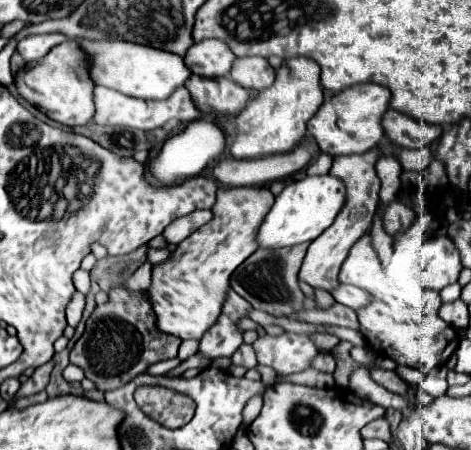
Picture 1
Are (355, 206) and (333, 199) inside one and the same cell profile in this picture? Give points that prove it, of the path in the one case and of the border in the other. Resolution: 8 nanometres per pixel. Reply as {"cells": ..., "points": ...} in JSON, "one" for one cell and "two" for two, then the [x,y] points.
{"cells":"two","points":[[310,243],[315,241],[333,224],[346,202],[345,183],[338,176],[333,176],[330,173]]}

